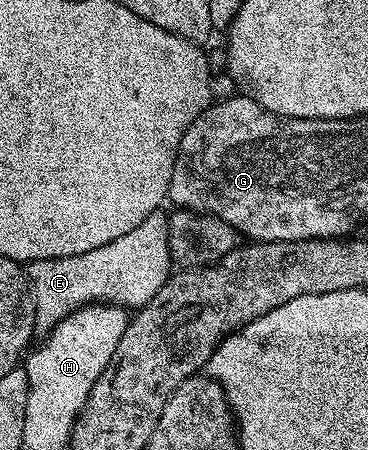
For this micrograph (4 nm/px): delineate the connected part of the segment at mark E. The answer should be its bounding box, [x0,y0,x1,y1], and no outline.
[26,209,172,335]

